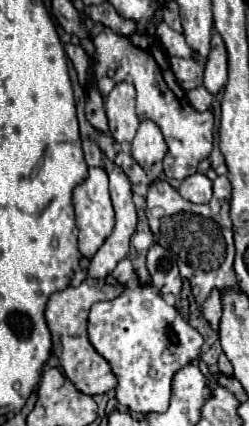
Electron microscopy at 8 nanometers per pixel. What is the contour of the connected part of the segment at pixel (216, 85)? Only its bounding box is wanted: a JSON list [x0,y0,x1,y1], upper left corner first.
[203,31,227,95]

